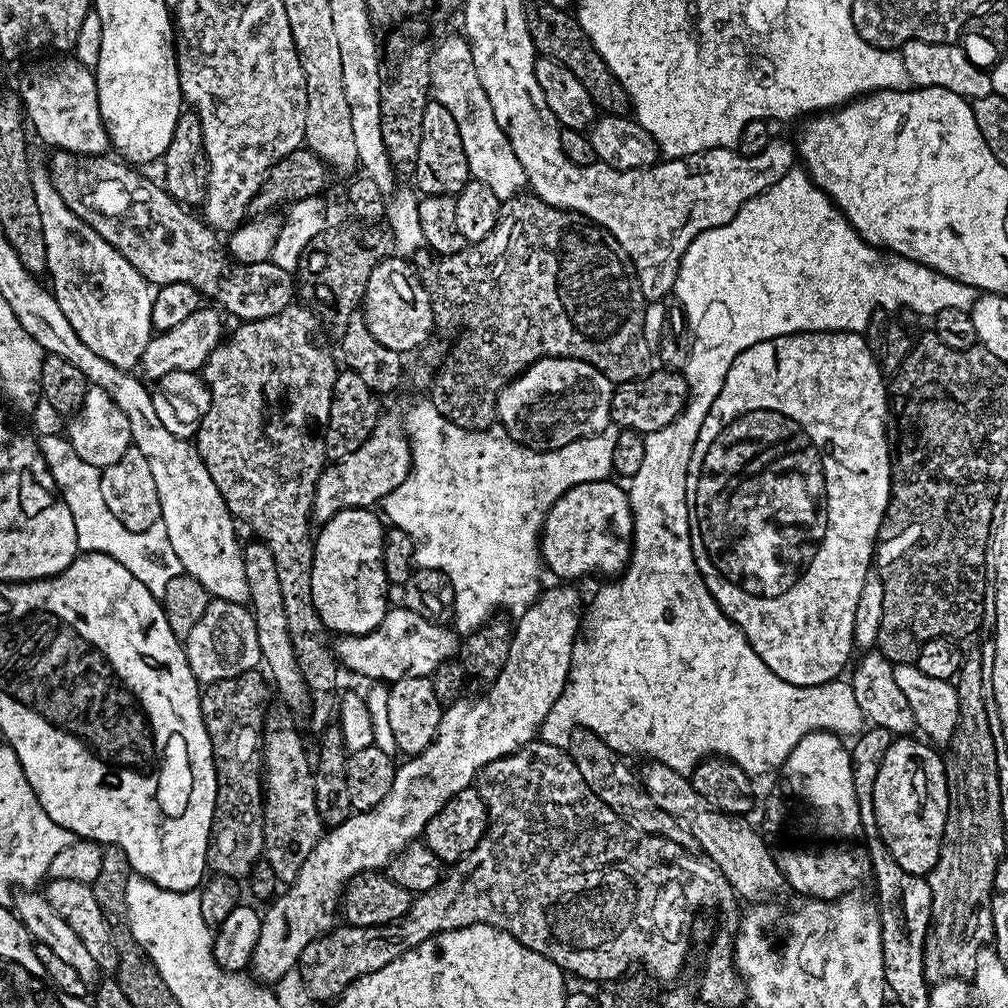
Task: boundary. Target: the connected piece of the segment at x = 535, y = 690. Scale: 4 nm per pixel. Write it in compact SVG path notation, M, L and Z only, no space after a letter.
M576 586L560 587L564 588L545 587L535 602L515 621L516 628L514 624L514 631L508 642L510 654L506 658L506 666L502 666L498 678L487 685L485 692L488 693L477 700L465 698L449 703L444 708L434 742L430 742L424 752L407 757L403 761L405 764L401 763L397 767L390 794L386 794L386 798L382 798L378 806L365 812L353 812L346 818L346 822L329 827L321 835L314 850L310 850L306 862L302 862L298 878L287 885L288 892L281 891L267 905L268 913L265 911L260 921L260 937L255 943L250 965L257 981L269 984L281 980L286 973L297 967L302 950L309 940L315 940L321 933L332 931L338 920L336 911L344 894L344 886L349 880L353 880L360 872L387 869L392 857L397 856L408 844L419 841L430 818L434 818L434 814L438 814L438 810L442 810L442 806L446 806L446 802L450 802L454 794L469 787L487 764L508 756L537 739L541 722L546 714L550 714L554 702L558 702L568 685L574 645L582 628L579 590Z

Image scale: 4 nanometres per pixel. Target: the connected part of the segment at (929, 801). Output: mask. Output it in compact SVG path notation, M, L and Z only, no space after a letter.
M896 738L886 750L874 778L872 820L888 847L891 863L902 866L912 876L927 877L942 850L948 813L948 779L944 756L931 743L912 738Z

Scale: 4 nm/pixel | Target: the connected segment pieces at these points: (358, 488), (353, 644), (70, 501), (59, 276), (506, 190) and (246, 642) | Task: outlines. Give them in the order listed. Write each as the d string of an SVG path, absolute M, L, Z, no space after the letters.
M385 411L374 426L370 438L366 438L366 442L362 442L362 446L358 446L358 450L346 454L340 460L331 461L325 467L324 472L318 478L316 489L314 490L314 502L312 503L313 521L317 525L321 525L326 523L330 518L334 518L334 514L338 514L342 510L372 508L379 505L386 498L386 494L390 494L390 490L394 490L402 484L406 474L411 469L412 451L408 445L408 437L404 434L401 417L397 413L395 416L394 413Z
M403 606L389 607L374 630L361 636L340 636L337 641L334 644L337 661L365 676L368 682L391 682L407 676L431 677L438 666L447 664L458 652L458 636L451 627L430 622Z
M63 436L39 437L38 447L48 463L48 471L56 481L57 489L62 493L66 506L70 506L70 514L74 514L74 530L76 546L81 553L101 552L126 566L130 574L134 574L150 590L154 597L163 597L170 578L181 575L178 554L174 554L174 546L170 546L170 538L166 534L166 526L157 522L145 532L131 532L110 514L110 506L102 499L100 485L101 469L95 468L74 452L69 441Z
M35 167L32 172L34 198L42 219L43 240L46 242L47 273L50 274L51 291L62 309L64 316L74 328L78 338L100 358L118 368L132 370L139 365L140 358L149 344L152 327L153 291L144 276L130 265L96 230L88 226L72 210L65 206L58 192L54 190L47 171Z
M463 35L448 36L441 44L435 45L432 53L432 90L431 95L439 104L450 110L454 123L458 125L458 134L462 134L462 150L466 150L466 162L471 179L482 182L494 190L500 201L511 200L525 191L528 179L510 146L510 138L498 126L494 110L490 110L490 98L478 82L478 70L474 70L472 47Z
M209 599L206 614L198 618L194 630L183 637L182 643L194 678L204 686L238 674L255 672L262 664L256 623L251 611L242 604Z

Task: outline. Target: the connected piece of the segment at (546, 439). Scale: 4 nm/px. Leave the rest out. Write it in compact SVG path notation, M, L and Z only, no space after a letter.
M547 356L529 364L496 393L496 420L511 439L535 452L553 452L609 427L613 383L581 360Z

